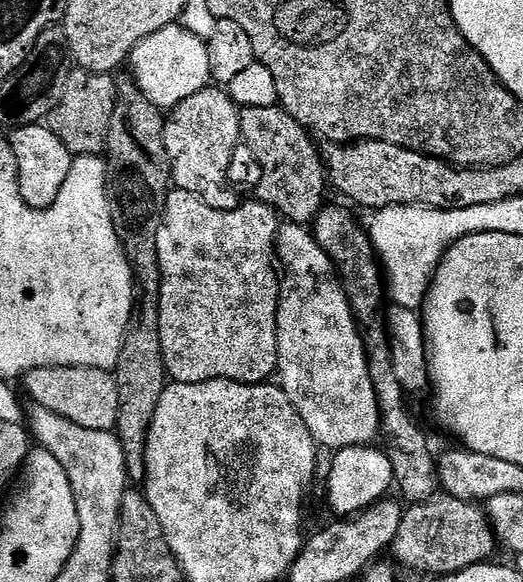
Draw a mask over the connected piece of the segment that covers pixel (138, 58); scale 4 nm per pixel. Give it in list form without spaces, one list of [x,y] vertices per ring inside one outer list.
[[[180,23],[169,24],[141,40],[129,54],[128,68],[134,71],[134,80],[147,96],[145,99],[159,110],[174,108],[211,83],[206,40],[182,28]]]

